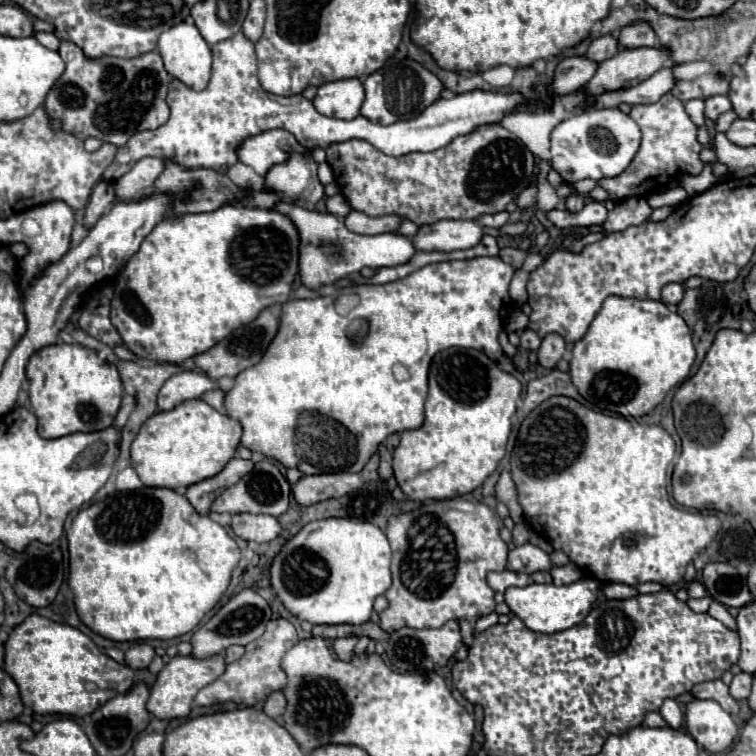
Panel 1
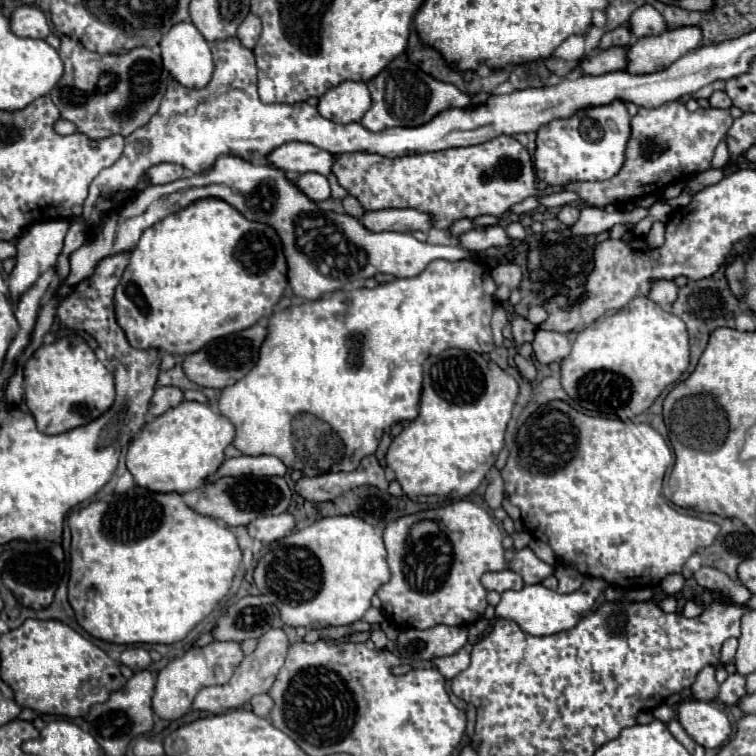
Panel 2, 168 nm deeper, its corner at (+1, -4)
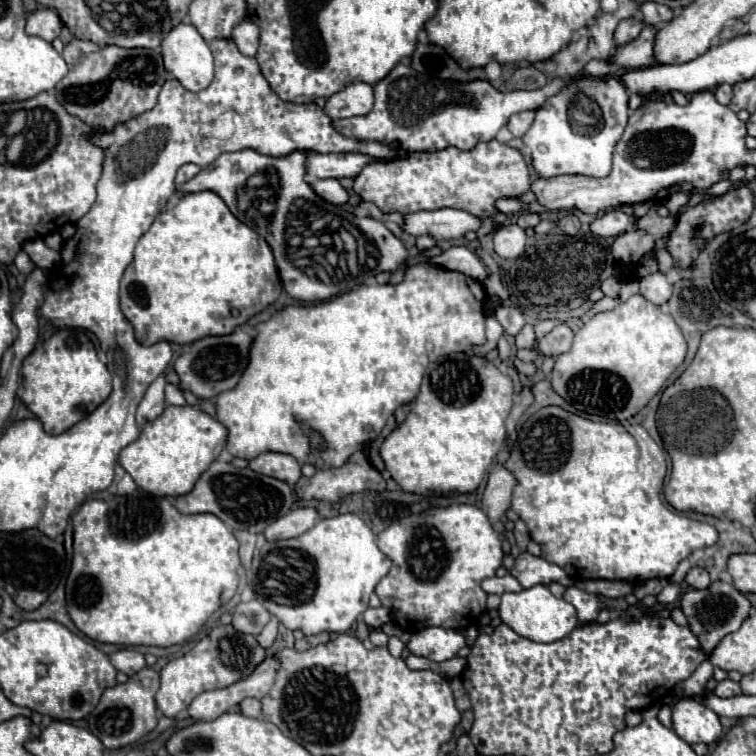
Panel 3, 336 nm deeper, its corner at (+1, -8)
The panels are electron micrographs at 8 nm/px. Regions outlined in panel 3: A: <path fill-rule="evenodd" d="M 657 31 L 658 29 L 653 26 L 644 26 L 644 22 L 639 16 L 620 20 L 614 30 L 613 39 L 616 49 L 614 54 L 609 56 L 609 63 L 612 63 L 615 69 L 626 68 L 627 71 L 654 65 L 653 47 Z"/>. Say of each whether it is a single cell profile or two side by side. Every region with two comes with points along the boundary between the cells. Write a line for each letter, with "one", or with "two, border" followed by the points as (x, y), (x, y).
A: two, border (644, 26), (634, 39), (616, 46)

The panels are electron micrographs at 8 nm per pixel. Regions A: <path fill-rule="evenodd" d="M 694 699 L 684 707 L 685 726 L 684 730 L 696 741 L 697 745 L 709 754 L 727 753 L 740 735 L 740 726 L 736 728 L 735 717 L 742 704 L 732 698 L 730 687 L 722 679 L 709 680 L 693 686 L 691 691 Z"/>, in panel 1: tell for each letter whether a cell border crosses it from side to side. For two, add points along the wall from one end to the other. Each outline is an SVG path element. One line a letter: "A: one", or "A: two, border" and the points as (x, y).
A: two, border (701, 699), (713, 699), (725, 711), (735, 716)

